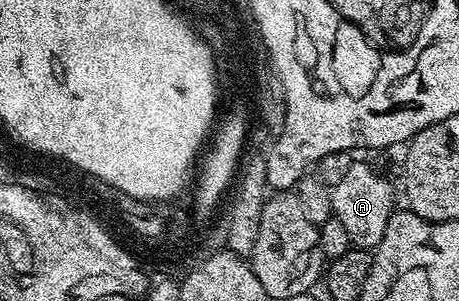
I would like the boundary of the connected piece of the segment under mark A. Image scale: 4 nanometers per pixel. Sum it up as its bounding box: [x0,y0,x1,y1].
[330,161,394,251]

